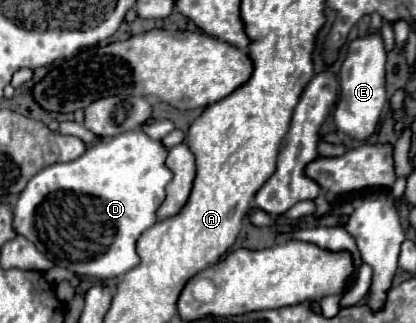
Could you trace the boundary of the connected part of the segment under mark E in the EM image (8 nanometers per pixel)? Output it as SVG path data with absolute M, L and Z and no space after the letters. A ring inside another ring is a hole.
M370 34L350 42L348 56L340 70L340 98L334 106L336 130L354 138L368 140L378 126L380 112L386 102L386 50L378 34Z

